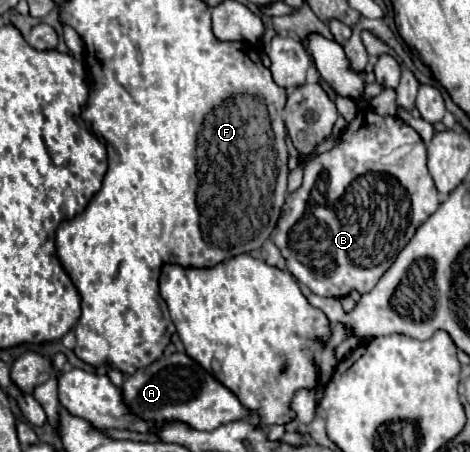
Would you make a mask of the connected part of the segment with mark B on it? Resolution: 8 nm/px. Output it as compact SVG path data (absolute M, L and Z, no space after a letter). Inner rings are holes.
M366 106L366 108L360 108L360 110L358 110L356 118L354 118L354 120L348 124L348 128L340 134L336 146L334 146L330 152L320 154L320 156L312 158L312 160L306 164L302 186L300 186L296 192L292 192L292 194L286 196L286 204L282 206L282 214L280 214L280 218L278 218L276 234L272 236L272 242L278 246L278 250L280 250L282 256L286 258L286 268L294 274L294 278L296 278L298 282L306 284L314 294L318 294L318 296L336 296L336 298L346 296L350 290L358 290L360 294L364 294L364 292L370 292L370 290L374 288L374 284L380 280L380 276L392 266L392 262L394 262L394 258L398 256L400 248L404 248L404 246L408 244L408 240L414 236L416 228L418 228L438 206L440 206L440 194L438 194L438 190L436 190L436 186L434 186L434 180L432 180L432 176L430 176L430 172L428 172L428 168L426 168L426 146L424 146L422 138L418 136L418 132L416 132L412 126L408 126L404 120L400 120L398 116L380 116L380 114L376 114L370 106ZM404 144L410 144L410 152L404 154L398 162L392 162L392 164L390 164L390 162L388 162L388 156L390 156L396 148L400 148L400 146L404 146Z

